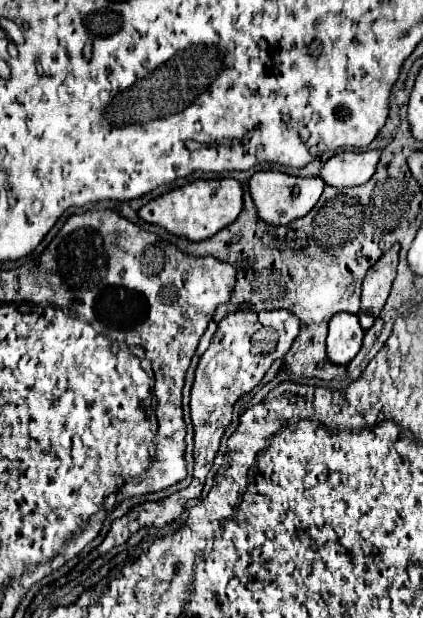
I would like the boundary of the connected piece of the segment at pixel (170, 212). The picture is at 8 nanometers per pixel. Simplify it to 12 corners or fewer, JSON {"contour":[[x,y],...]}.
{"contour":[[234,179],[194,181],[138,217],[204,241],[242,211]]}

